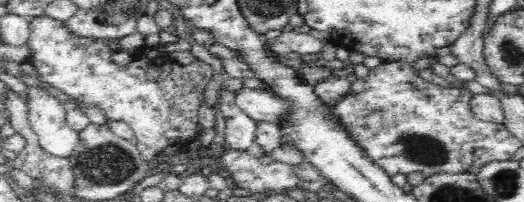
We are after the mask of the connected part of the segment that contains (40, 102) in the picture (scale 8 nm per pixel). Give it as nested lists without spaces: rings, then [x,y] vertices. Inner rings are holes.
[[[28,86],[26,92],[28,94],[28,121],[40,148],[51,158],[69,159],[78,145],[79,133],[66,125],[65,106],[41,87]]]

